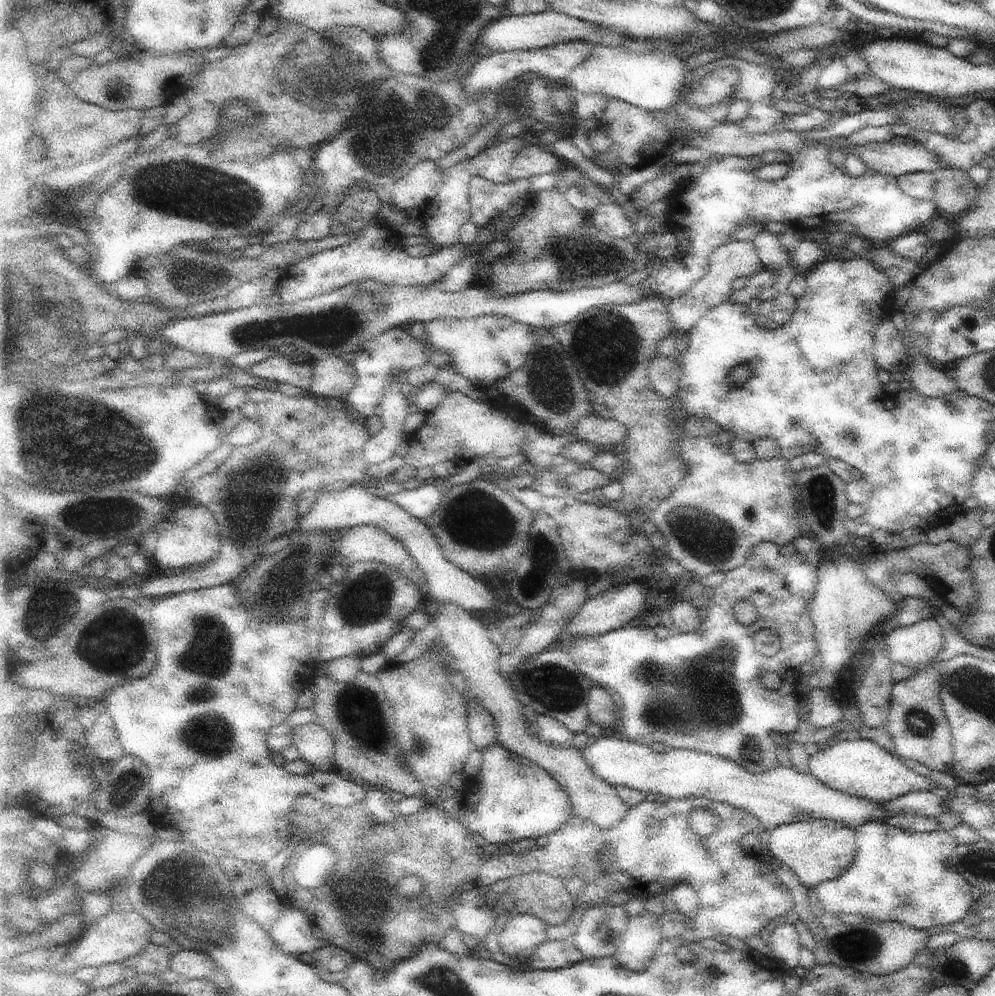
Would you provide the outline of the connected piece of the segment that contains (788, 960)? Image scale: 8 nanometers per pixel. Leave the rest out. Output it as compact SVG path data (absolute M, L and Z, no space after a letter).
M788 922L779 924L770 935L769 941L774 955L780 958L788 969L793 970L800 962L803 947L795 925Z

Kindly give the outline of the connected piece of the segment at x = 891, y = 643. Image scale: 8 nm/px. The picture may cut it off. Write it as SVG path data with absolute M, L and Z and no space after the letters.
M935 616L912 626L893 625L885 640L887 655L892 663L928 667L940 660L944 648L944 634Z

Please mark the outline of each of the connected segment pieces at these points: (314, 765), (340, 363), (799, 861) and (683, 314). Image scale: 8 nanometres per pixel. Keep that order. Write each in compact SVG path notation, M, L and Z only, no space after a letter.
M320 723L294 726L293 745L312 770L326 772L335 768L335 744L330 731Z
M329 356L327 359L311 360L313 368L313 383L309 388L310 394L322 398L345 398L350 394L352 388L357 383L357 370L352 362L347 362L342 356Z
M830 819L796 821L777 826L769 840L772 856L796 873L808 890L824 881L842 876L852 864L858 852L856 829Z
M728 241L713 252L706 276L696 283L686 294L671 300L667 304L675 334L678 337L686 337L696 326L696 323L706 316L713 308L729 300L734 290L734 282L737 278L757 275L765 266L758 256L755 246L750 241Z

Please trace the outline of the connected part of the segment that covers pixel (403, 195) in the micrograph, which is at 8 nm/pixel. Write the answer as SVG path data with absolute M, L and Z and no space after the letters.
M420 161L401 179L396 180L391 191L392 205L398 210L421 208L438 194L443 183L443 174L434 161Z

